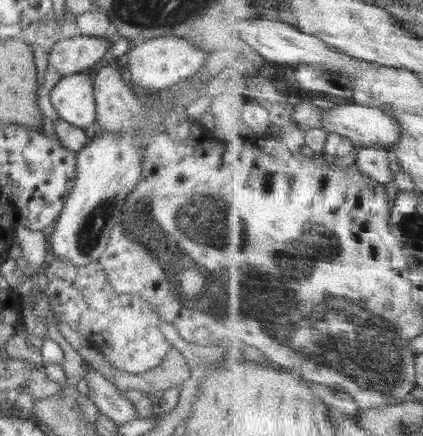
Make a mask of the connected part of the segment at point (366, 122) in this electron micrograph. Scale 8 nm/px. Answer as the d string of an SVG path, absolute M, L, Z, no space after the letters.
M357 102L354 104L340 104L324 114L323 124L325 130L336 132L341 136L351 138L357 146L393 148L394 144L402 142L402 136L405 135L405 128L402 127L402 121L385 108L365 107Z

